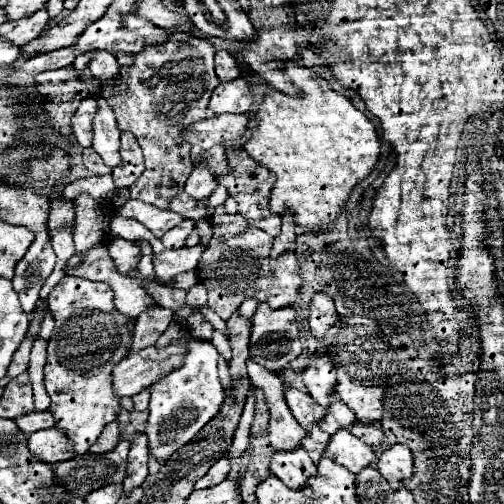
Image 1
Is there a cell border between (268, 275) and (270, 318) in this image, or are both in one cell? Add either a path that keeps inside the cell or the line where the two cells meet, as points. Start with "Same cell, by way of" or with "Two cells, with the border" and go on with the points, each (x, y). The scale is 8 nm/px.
Two cells, with the border (260, 304), (267, 304), (269, 305), (269, 307), (272, 307), (273, 309), (280, 309), (281, 307), (292, 306)

